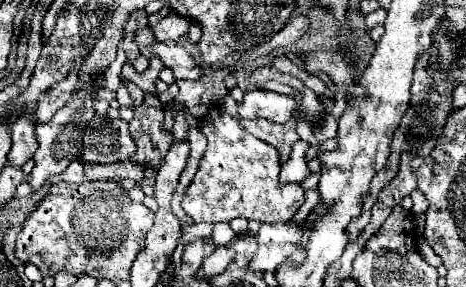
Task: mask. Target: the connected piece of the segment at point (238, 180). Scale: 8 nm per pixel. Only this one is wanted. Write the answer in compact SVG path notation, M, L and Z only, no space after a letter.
M253 89L245 93L243 101L237 103L231 95L213 101L209 115L201 119L201 131L207 137L207 151L201 157L199 171L183 197L183 209L193 217L195 223L231 223L237 217L257 219L261 223L283 223L295 215L305 201L301 185L279 183L279 155L261 139L253 137L241 127L241 119L265 117L275 123L286 123L293 115L295 101L275 91Z

